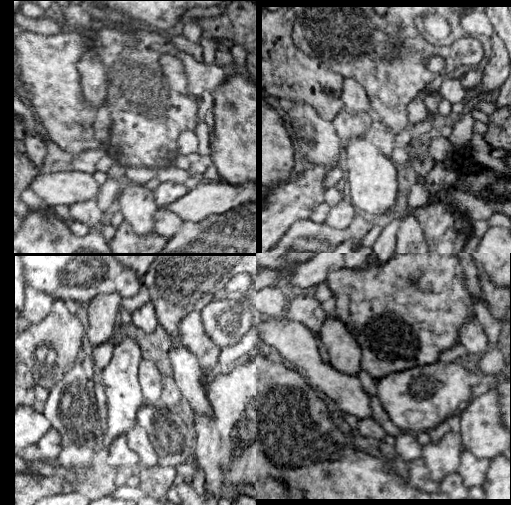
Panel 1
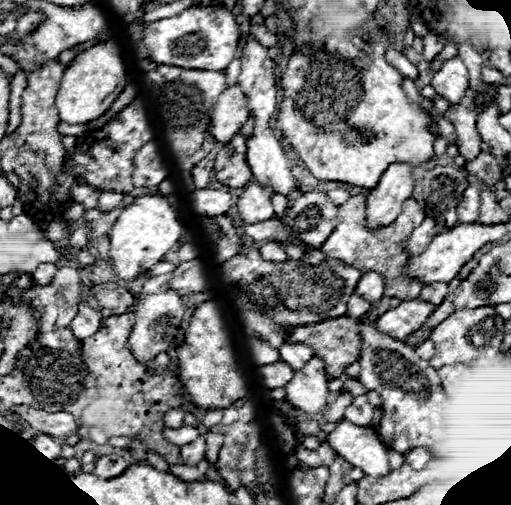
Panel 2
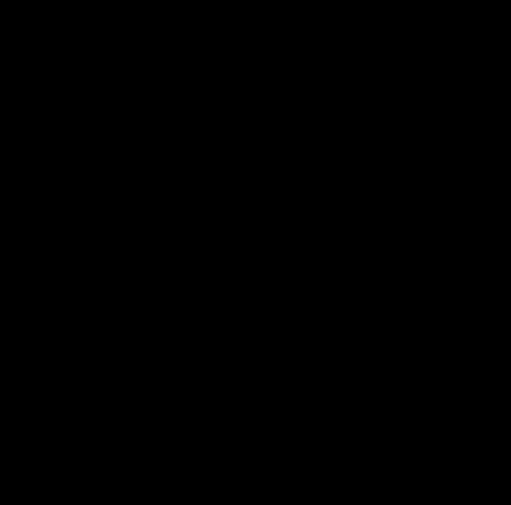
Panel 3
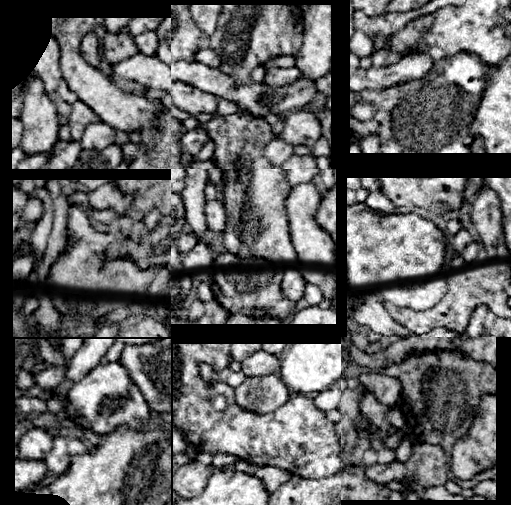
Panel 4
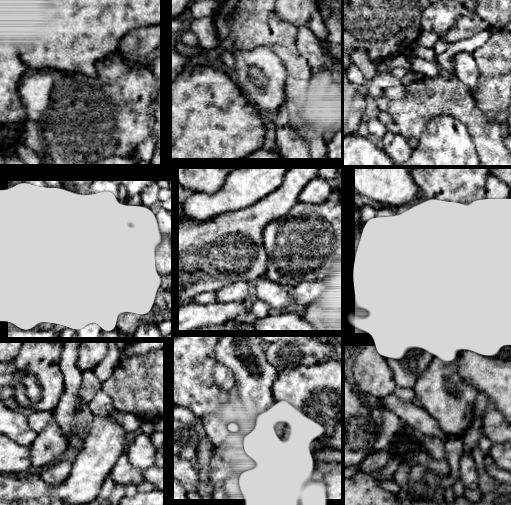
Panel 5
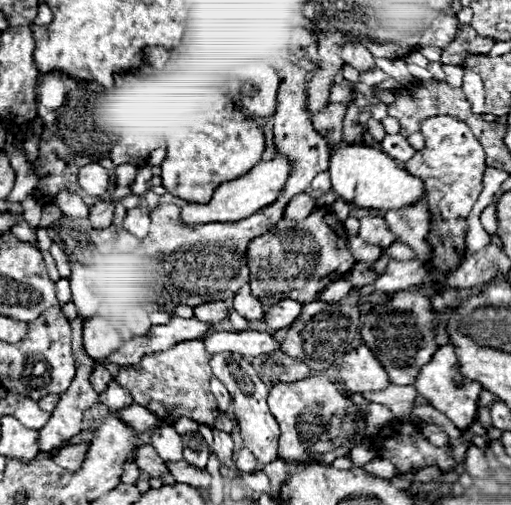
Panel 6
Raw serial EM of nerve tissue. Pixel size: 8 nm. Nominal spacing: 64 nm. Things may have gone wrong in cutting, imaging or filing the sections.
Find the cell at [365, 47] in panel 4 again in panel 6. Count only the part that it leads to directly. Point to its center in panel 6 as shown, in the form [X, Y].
[33, 210]

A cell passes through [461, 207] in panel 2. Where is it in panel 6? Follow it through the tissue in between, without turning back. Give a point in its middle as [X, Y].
[169, 444]

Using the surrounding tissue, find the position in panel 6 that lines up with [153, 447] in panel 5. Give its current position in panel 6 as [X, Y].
[176, 440]

